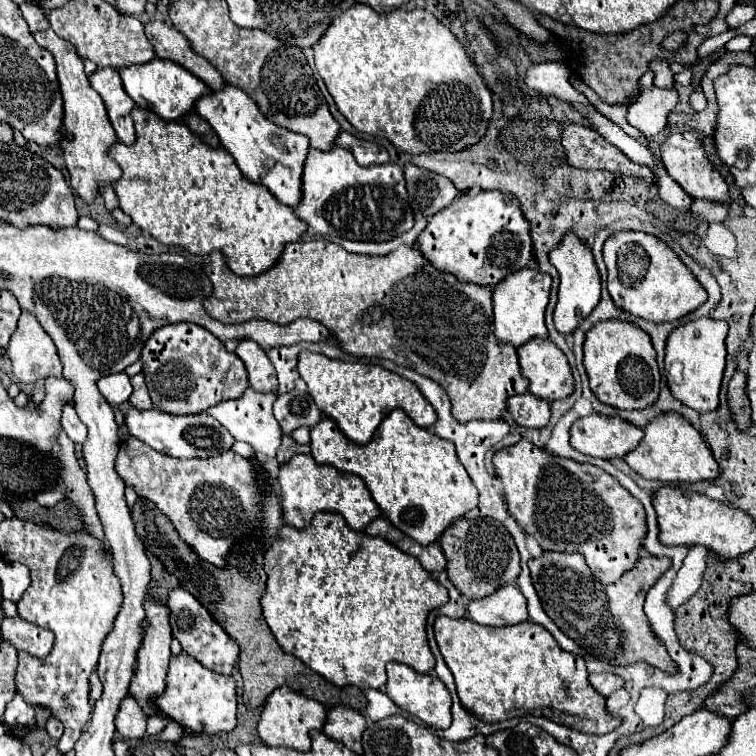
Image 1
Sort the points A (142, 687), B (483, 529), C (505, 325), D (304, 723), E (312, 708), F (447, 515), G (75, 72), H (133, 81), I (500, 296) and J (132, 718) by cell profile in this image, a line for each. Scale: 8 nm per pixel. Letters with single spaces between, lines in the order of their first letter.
A
B
C I
D E
F
G
H
J

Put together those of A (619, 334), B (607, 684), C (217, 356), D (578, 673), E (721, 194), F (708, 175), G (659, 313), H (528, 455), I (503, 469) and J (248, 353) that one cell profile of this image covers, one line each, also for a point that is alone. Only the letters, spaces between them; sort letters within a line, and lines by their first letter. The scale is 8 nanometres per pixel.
A
B
C
D
E F
G
H I
J

